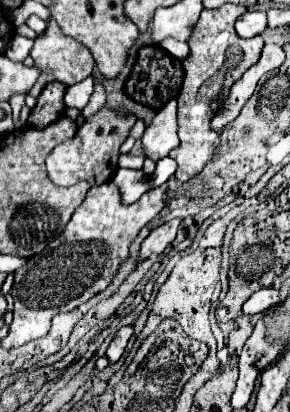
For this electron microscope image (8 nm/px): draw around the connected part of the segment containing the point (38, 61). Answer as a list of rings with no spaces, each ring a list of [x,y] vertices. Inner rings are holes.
[[[50,20],[46,32],[34,40],[30,56],[34,58],[34,66],[40,68],[40,80],[36,80],[36,84],[28,90],[28,96],[34,96],[34,98],[40,96],[40,92],[44,90],[44,86],[48,82],[58,80],[68,86],[82,82],[84,78],[88,78],[92,74],[92,66],[94,66],[94,58],[92,58],[90,50],[86,46],[82,46],[80,42],[76,42],[74,38],[64,36],[64,32],[60,32],[60,28],[54,20]]]

